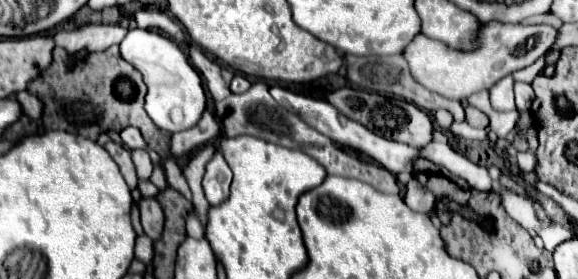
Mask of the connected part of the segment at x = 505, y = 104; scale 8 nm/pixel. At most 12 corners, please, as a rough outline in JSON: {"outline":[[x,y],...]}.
{"outline":[[513,77],[497,81],[491,105],[497,111],[515,109]]}

